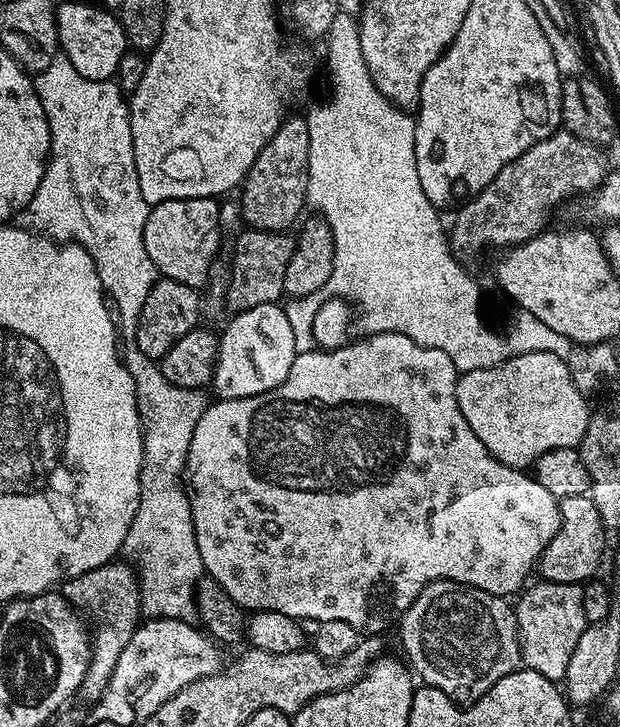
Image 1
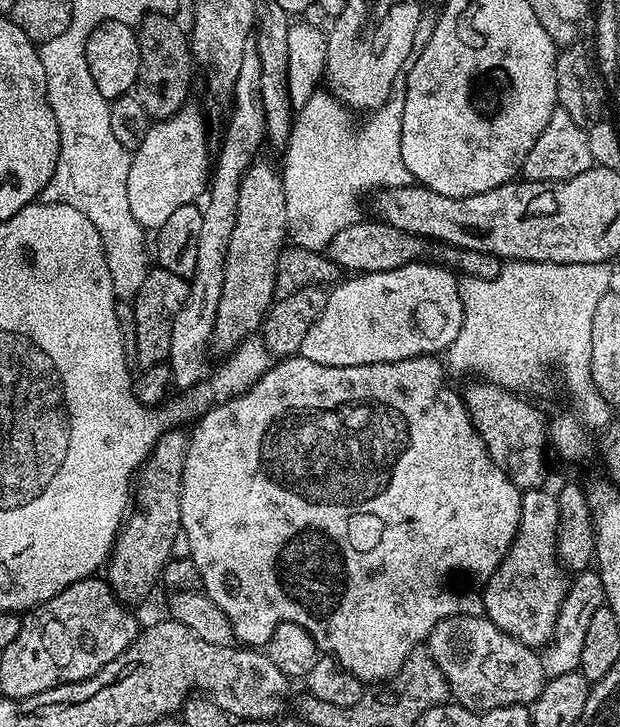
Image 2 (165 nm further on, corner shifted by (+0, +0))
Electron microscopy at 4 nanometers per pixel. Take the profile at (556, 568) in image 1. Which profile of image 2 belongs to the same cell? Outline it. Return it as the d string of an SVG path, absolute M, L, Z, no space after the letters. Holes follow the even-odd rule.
M543 487L530 488L521 495L520 521L514 542L482 593L483 615L493 620L506 634L534 649L547 645L552 639L570 583L556 554L560 501L555 491L544 491Z

